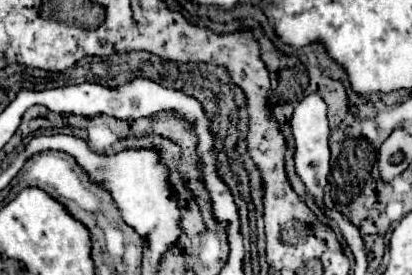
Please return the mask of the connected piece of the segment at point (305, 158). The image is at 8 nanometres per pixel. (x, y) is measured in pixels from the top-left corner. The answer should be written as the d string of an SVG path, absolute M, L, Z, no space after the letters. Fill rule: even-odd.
M319 94L305 96L293 110L291 116L291 130L295 138L295 150L293 150L293 162L295 172L313 196L315 204L323 210L323 188L327 184L327 174L331 170L331 152L329 152L329 122L327 122L327 106Z

